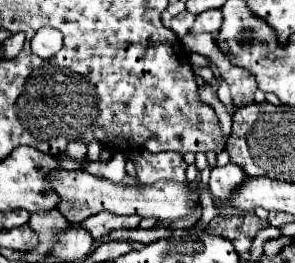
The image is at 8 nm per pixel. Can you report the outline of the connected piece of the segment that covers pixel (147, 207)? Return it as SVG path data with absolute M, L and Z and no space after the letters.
M55 172L51 174L51 182L55 192L59 194L59 212L69 222L83 222L85 218L97 214L97 212L113 212L113 214L139 214L143 218L157 216L159 222L173 222L177 218L183 218L191 214L195 208L195 202L189 200L189 192L193 190L193 184L177 184L177 182L155 182L153 186L119 186L115 182L109 182L105 178L97 178L89 172Z

